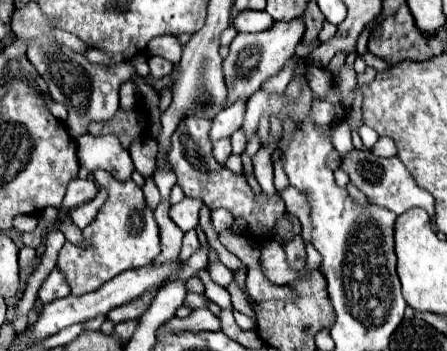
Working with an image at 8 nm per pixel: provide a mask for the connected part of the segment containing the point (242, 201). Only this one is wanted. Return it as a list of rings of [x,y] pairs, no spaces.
[[[188,117],[178,125],[178,131],[172,135],[172,147],[168,151],[168,161],[178,177],[178,185],[182,187],[186,197],[200,197],[210,209],[228,209],[234,219],[242,219],[246,223],[244,235],[250,239],[258,239],[260,229],[266,227],[268,233],[272,233],[276,221],[286,213],[284,201],[280,193],[268,197],[266,193],[256,195],[250,185],[246,183],[244,175],[236,175],[222,167],[214,155],[212,155],[212,143],[210,143],[210,121],[208,119],[194,119]]]

